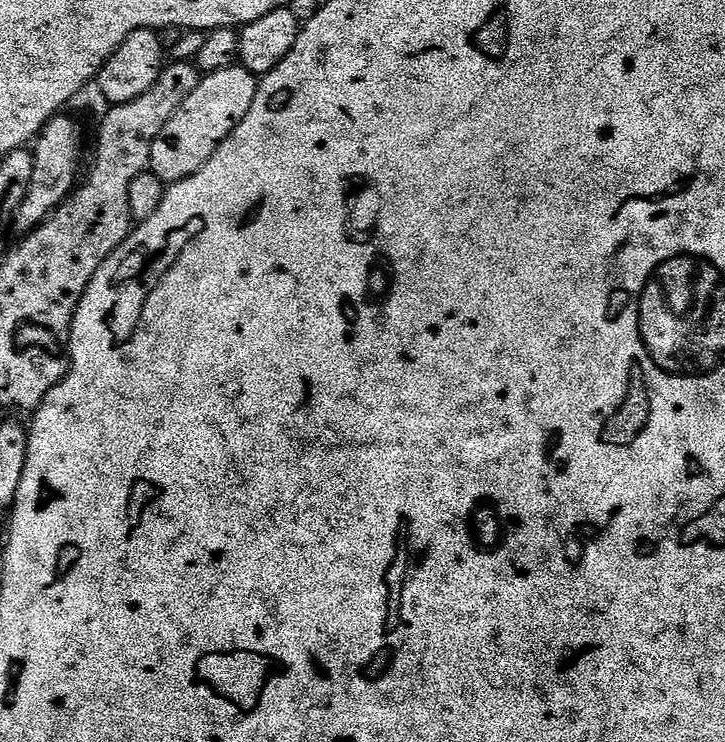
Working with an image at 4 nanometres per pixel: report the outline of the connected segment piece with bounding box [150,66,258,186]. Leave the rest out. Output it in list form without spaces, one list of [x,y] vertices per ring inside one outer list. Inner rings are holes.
[[[243,66],[207,73],[194,94],[190,94],[190,98],[186,98],[186,102],[182,102],[182,106],[174,110],[170,122],[166,122],[162,134],[158,134],[152,144],[150,171],[167,186],[190,178],[198,170],[202,170],[219,144],[235,130],[242,118],[246,118],[256,97],[257,87],[257,77]]]

